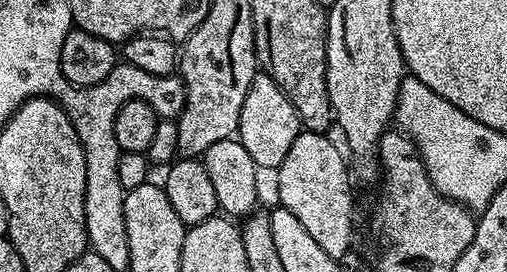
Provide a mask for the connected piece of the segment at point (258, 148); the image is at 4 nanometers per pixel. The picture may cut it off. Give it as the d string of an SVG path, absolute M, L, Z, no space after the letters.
M258 74L251 82L251 90L247 90L247 98L243 98L243 110L239 110L239 126L235 136L243 144L244 149L254 159L258 169L275 170L287 158L287 150L291 150L291 142L302 132L301 120L297 116L295 106L279 90L279 86L264 74Z

